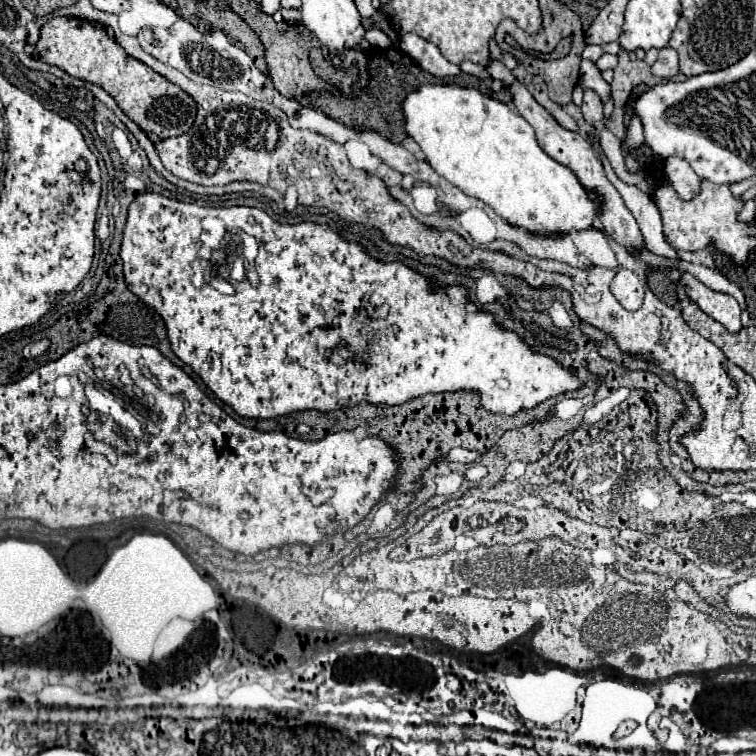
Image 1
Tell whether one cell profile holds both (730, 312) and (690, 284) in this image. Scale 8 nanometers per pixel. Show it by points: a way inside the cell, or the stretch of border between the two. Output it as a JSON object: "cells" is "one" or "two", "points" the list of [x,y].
{"cells":"one","points":[[711,297]]}

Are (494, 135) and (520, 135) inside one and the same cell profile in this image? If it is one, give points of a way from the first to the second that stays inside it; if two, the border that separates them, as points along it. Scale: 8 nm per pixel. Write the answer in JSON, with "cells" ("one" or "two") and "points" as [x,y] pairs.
{"cells":"one","points":[[507,134]]}

